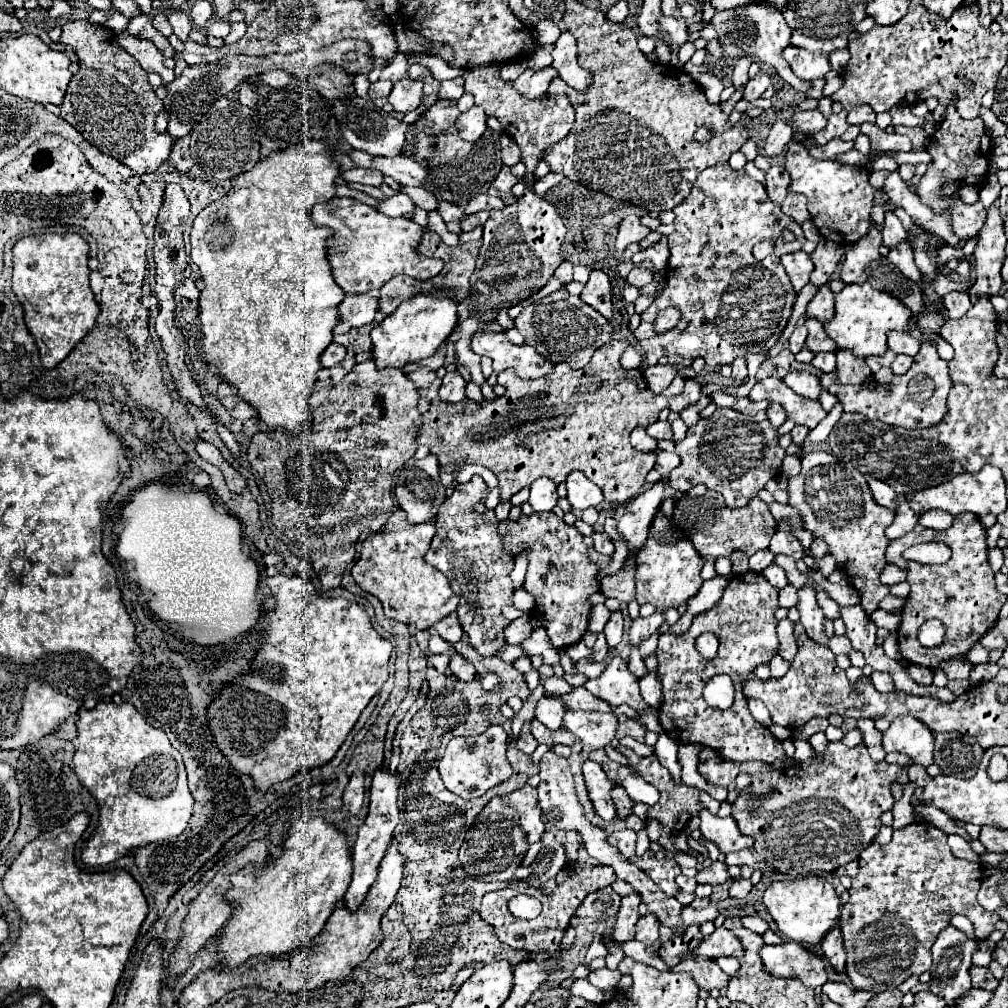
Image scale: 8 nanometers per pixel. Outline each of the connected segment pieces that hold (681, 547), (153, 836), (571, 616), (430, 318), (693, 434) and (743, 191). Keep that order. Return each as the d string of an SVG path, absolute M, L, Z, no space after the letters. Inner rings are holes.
M658 509L658 513L654 515L654 523L650 527L650 539L646 541L646 545L638 553L638 565L636 565L636 601L640 605L652 603L656 607L660 607L660 605L680 607L682 603L686 603L688 599L692 599L700 591L700 587L704 583L704 579L700 577L700 571L704 567L704 559L698 555L698 551L694 549L694 545L690 543L690 539L688 541L680 539L680 541L666 543L664 541L666 529L670 531L672 523Z
M98 703L94 709L80 709L78 711L78 737L76 737L76 751L74 751L74 771L88 787L88 791L96 797L100 805L100 823L88 841L86 849L82 851L82 861L88 867L102 867L108 865L136 847L154 843L154 841L168 841L178 837L190 817L194 799L186 785L186 771L180 753L170 745L166 733L148 725L146 719L130 705L130 703Z
M534 513L530 517L520 517L518 523L504 521L498 525L500 535L512 551L528 549L530 565L524 581L524 589L532 593L536 601L536 611L546 619L546 631L554 647L568 647L580 641L588 629L588 613L590 603L588 597L600 591L596 573L598 567L588 557L588 547L584 545L584 537L578 533L576 527L566 525L560 517L550 513Z
M444 293L416 295L410 301L400 303L400 307L392 315L388 315L378 327L374 327L370 333L376 367L402 369L408 363L416 363L432 357L456 327L458 321L456 307L458 303L452 297L446 297Z
M716 409L712 417L700 419L696 425L688 427L686 437L676 443L676 453L680 455L682 463L670 473L668 485L680 493L688 493L694 485L704 483L708 489L718 491L724 497L726 507L744 507L760 489L766 487L766 483L776 477L782 469L782 457L786 455L778 445L778 431L770 425L766 411L760 411L758 415L742 415L734 413L732 409Z
M728 162L719 163L702 171L702 175L698 175L694 187L692 187L690 195L674 209L674 215L676 215L676 219L674 219L676 231L668 237L670 259L666 265L666 287L664 287L662 295L642 313L642 323L634 331L634 337L638 339L642 353L644 353L640 367L648 369L648 367L656 365L660 357L676 355L676 353L682 357L694 357L694 359L702 357L706 361L706 365L716 367L716 365L732 363L736 357L744 357L746 353L766 353L768 349L772 349L778 343L778 339L790 319L792 307L796 303L796 291L780 263L780 255L798 251L806 243L806 237L804 237L800 225L792 217L784 215L780 211L780 207L768 199L762 183L758 183L750 175L746 175L744 169L734 171ZM786 229L796 235L796 239L792 243L786 243L782 239L782 233ZM766 237L776 241L776 249L770 257L758 261L752 255L752 247ZM666 307L680 307L682 321L678 323L676 329L672 329L664 335L654 335L652 323L654 323L658 311L662 311Z

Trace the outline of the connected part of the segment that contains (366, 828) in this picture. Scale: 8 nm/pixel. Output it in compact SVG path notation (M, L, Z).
M378 769L372 777L372 787L370 787L370 807L368 807L368 817L366 821L362 823L360 831L358 831L358 839L352 847L352 857L354 857L354 873L352 873L352 883L346 891L346 897L344 897L344 905L350 909L350 911L356 911L356 907L362 905L370 885L376 881L376 875L378 875L378 865L392 841L392 833L394 833L394 827L398 825L398 787L400 787L400 777L396 773L388 773L388 771L382 771Z

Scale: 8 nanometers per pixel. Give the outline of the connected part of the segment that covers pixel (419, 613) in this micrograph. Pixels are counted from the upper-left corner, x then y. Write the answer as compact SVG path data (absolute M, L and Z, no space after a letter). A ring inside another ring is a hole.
M432 523L380 529L376 537L368 537L362 543L360 559L352 567L354 581L366 593L380 599L386 617L414 625L416 629L430 629L446 615L452 615L458 607L458 595L454 595L454 591L450 589L446 575L424 563L424 555L430 549L428 543L430 537L434 537L434 531L436 529Z

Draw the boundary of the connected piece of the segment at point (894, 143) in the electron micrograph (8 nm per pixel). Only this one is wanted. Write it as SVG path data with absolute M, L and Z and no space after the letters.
M863 123L860 125L861 133L868 135L871 140L871 149L878 151L912 151L912 143L906 135L886 133L876 125Z

